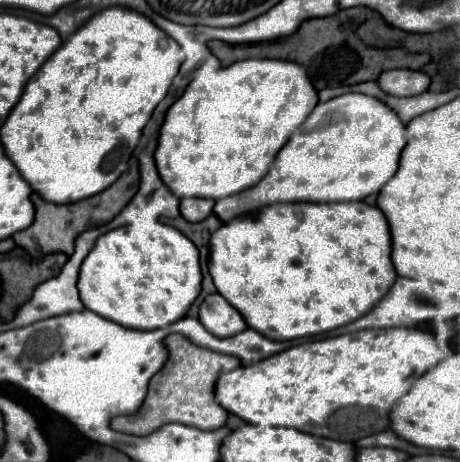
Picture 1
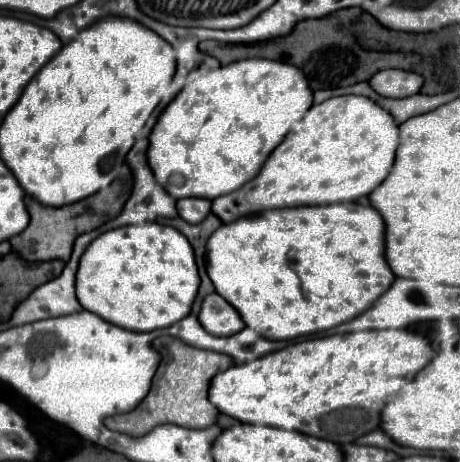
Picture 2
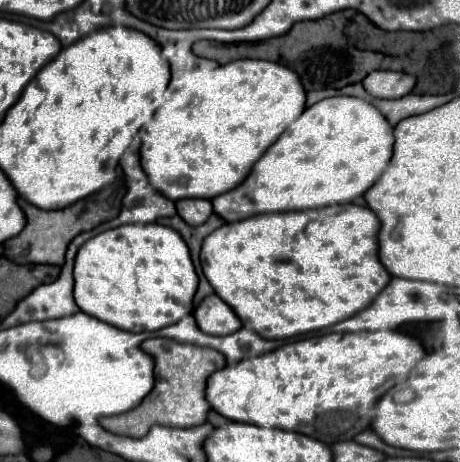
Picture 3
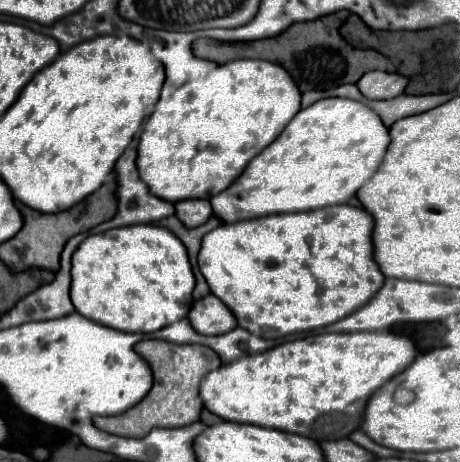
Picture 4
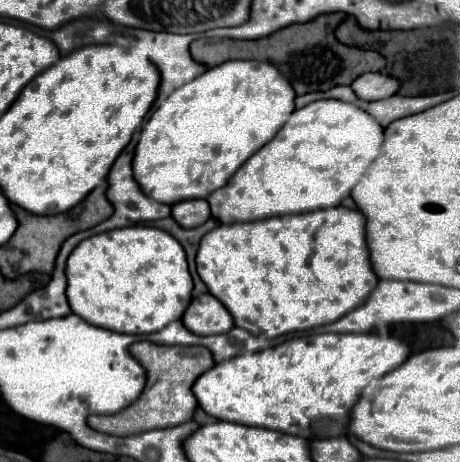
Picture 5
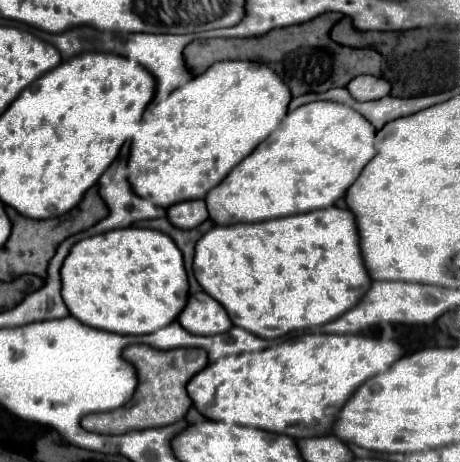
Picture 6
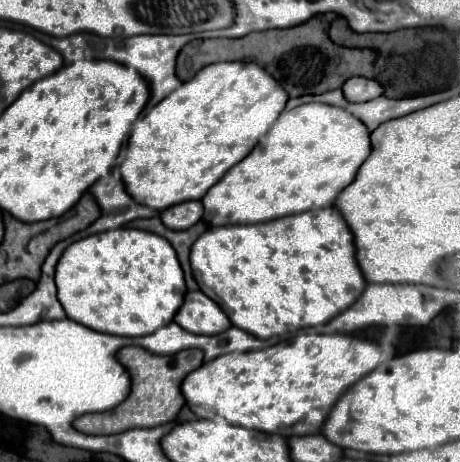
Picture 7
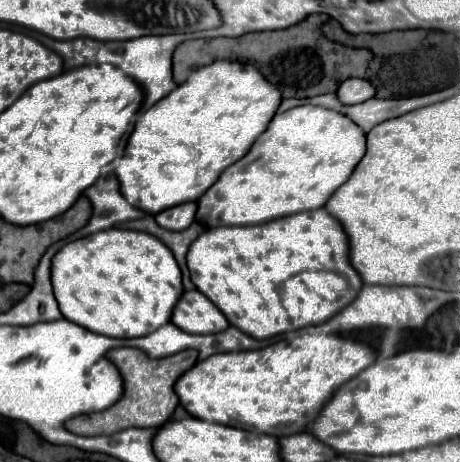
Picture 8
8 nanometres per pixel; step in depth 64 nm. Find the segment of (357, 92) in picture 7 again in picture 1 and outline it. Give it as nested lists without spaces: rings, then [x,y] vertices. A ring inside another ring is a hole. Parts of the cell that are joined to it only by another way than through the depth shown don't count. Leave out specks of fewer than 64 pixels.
[[[388,70],[380,74],[378,84],[392,96],[418,96],[428,90],[430,78],[420,70]]]

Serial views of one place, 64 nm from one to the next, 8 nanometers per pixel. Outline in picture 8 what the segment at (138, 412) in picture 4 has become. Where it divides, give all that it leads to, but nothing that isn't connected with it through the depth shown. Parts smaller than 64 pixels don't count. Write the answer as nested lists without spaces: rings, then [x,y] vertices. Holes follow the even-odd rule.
[[[116,348],[110,350],[108,358],[116,364],[124,378],[124,396],[108,410],[96,412],[96,414],[86,414],[86,416],[76,416],[66,422],[66,428],[74,434],[84,434],[84,436],[96,436],[96,434],[116,434],[122,428],[160,428],[170,420],[174,414],[176,406],[180,404],[174,384],[176,380],[188,372],[198,362],[198,352],[196,350],[182,350],[178,354],[166,356],[166,358],[150,358],[146,352],[140,348]]]

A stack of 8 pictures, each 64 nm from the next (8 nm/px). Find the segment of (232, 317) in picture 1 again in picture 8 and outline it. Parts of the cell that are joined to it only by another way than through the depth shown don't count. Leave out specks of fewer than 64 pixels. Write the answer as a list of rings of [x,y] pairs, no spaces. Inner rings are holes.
[[[198,290],[184,292],[174,308],[172,322],[192,334],[218,334],[230,326],[224,314]]]

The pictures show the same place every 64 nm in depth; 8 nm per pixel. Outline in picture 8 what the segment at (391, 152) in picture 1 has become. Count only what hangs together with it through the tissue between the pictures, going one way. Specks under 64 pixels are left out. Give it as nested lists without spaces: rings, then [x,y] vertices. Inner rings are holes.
[[[298,106],[276,114],[266,132],[258,136],[250,152],[236,164],[228,166],[218,182],[198,200],[196,220],[204,226],[248,226],[268,222],[272,218],[298,214],[312,208],[322,208],[330,196],[348,180],[366,154],[366,132],[356,126],[348,116],[322,106]]]

